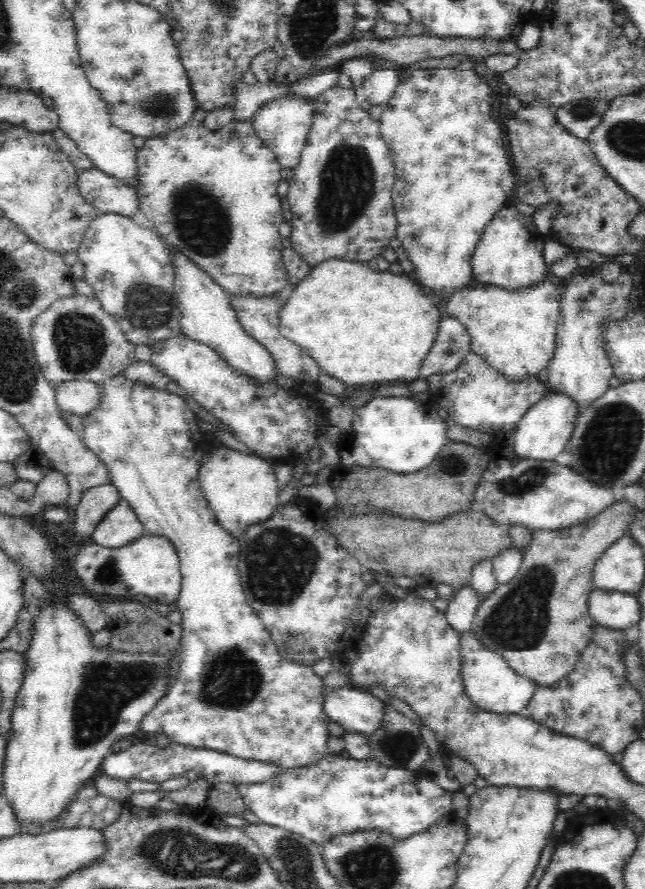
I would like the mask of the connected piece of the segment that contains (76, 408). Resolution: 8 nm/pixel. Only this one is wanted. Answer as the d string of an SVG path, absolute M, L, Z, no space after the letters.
M68 380L52 385L57 408L63 414L84 417L97 408L100 387L89 380Z

